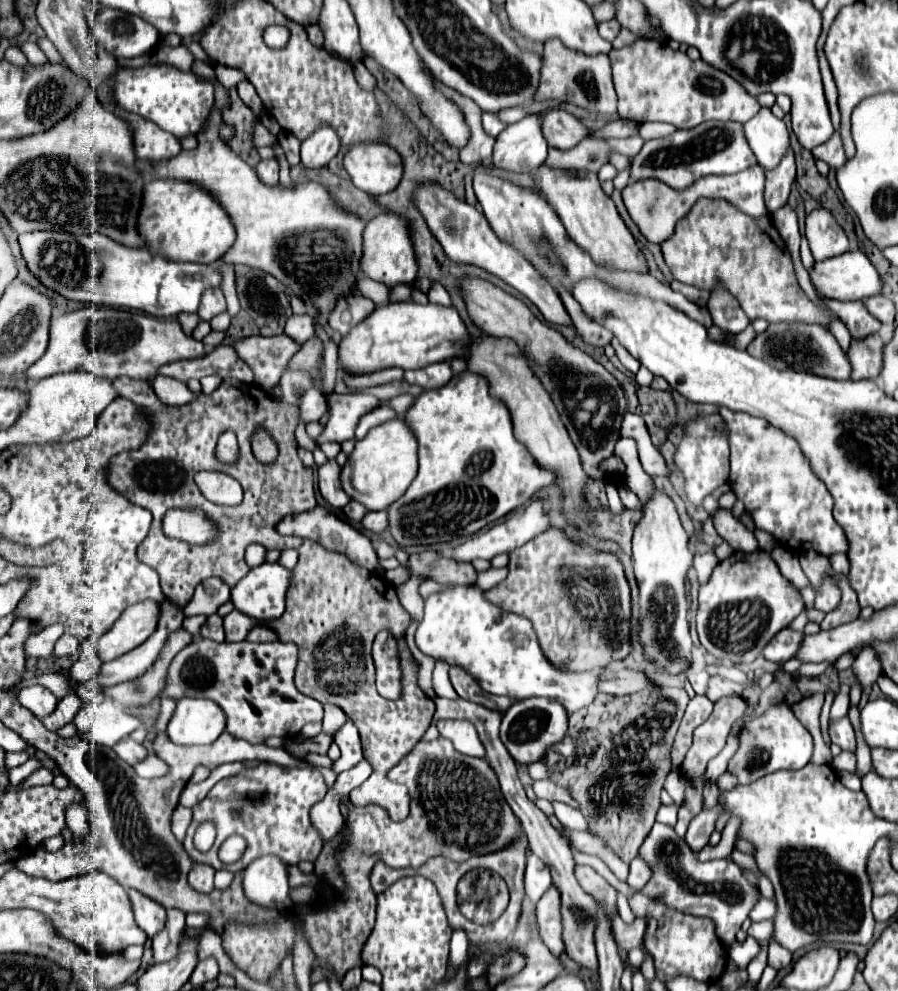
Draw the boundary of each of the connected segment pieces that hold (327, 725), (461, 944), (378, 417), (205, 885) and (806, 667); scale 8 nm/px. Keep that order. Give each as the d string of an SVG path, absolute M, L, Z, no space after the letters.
M324 704L324 720L322 720L322 730L328 734L336 734L336 730L346 722L346 714L342 708L336 708L334 704Z
M454 930L452 942L450 942L450 958L448 958L448 968L458 970L466 964L468 960L468 938L464 930Z
M384 408L384 414L364 414L356 426L356 440L362 440L370 428L374 428L386 420L392 420L392 418L396 418L396 412L392 412L388 408Z
M194 864L192 870L188 872L188 884L192 890L196 892L212 892L212 884L214 884L214 868L206 866L206 864Z
M821 662L821 663L805 663L803 664L799 670L794 673L795 677L800 676L808 676L814 677L822 674L825 669L830 665L829 662Z

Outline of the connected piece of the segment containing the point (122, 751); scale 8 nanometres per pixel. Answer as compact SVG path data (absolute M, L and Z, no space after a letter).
M122 738L118 744L114 744L114 752L130 766L134 766L136 762L146 758L146 748L138 742L134 742L132 738Z

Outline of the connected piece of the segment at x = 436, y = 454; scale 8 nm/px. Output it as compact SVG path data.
M466 370L454 374L446 386L422 392L408 410L406 422L418 438L420 468L404 496L388 508L390 532L400 546L436 544L456 540L460 536L472 536L514 508L526 504L536 490L554 484L554 476L550 472L542 472L526 448L516 442L510 410L500 398L490 396L490 384L480 374Z

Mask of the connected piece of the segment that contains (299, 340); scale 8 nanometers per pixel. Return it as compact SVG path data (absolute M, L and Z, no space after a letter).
M304 314L304 316L290 316L284 328L284 334L290 336L296 344L304 344L306 340L310 340L314 336L314 324L312 324L312 316Z

